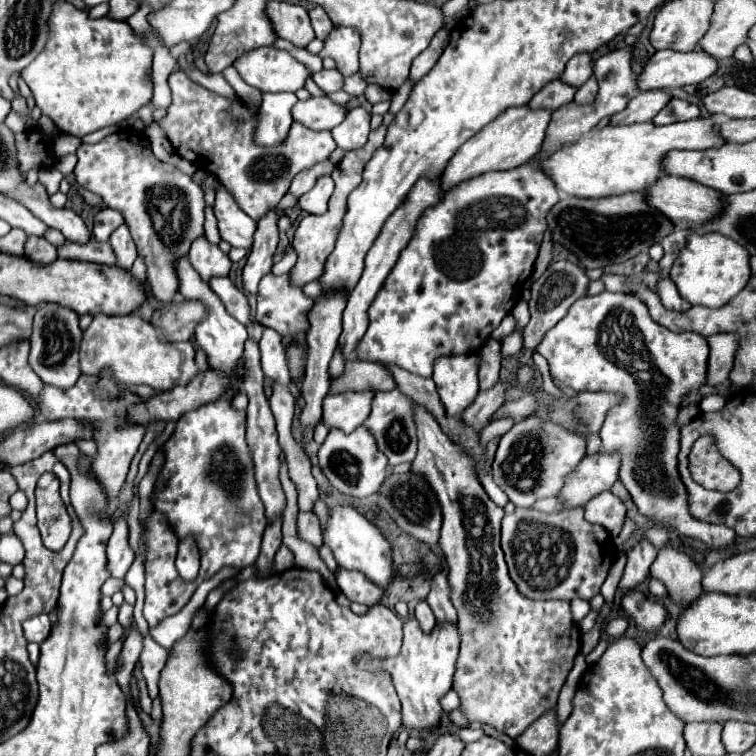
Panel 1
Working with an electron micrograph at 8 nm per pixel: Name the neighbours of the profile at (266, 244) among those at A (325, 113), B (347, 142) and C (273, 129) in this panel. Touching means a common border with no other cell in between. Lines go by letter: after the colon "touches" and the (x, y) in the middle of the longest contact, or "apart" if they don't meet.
A: apart
B: apart
C: apart

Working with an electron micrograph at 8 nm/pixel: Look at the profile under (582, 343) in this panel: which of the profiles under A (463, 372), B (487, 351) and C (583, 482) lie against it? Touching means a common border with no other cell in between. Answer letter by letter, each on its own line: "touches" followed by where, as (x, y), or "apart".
A: apart
B: apart
C: touches (620, 459)

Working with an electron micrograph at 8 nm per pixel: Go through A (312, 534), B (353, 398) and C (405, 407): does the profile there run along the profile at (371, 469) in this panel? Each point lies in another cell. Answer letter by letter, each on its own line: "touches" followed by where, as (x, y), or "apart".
A: apart
B: touches (345, 431)
C: touches (377, 445)

